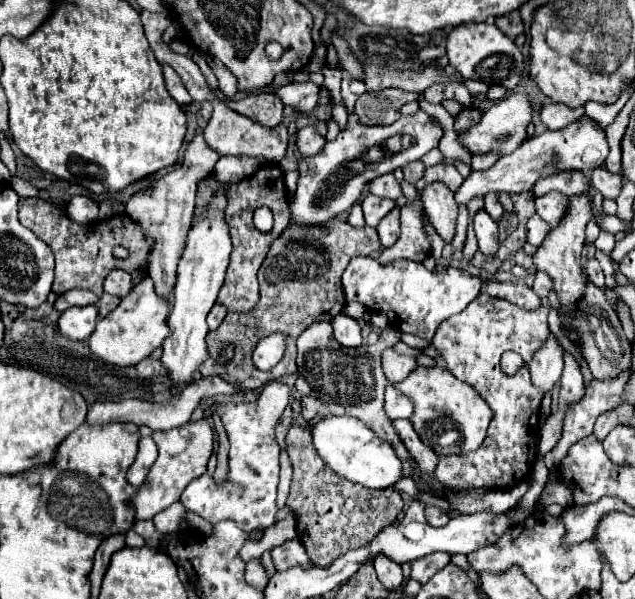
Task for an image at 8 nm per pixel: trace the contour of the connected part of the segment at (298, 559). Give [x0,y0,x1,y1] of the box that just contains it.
[270,538,314,572]

